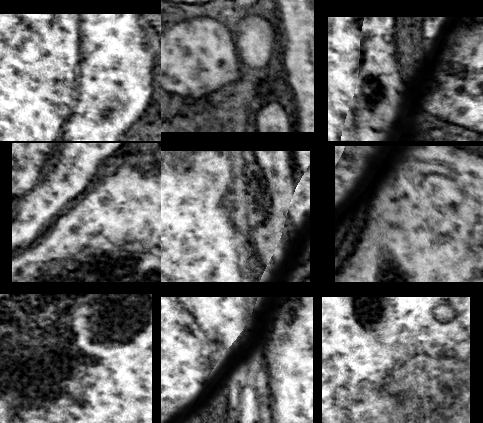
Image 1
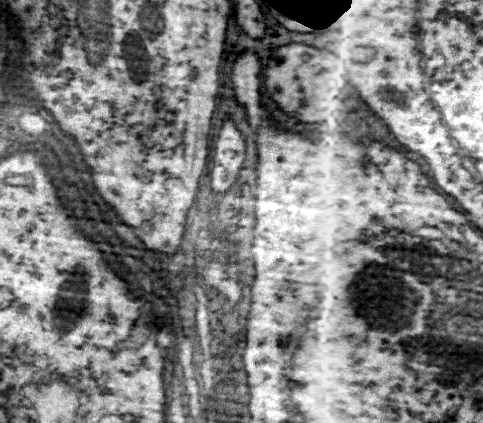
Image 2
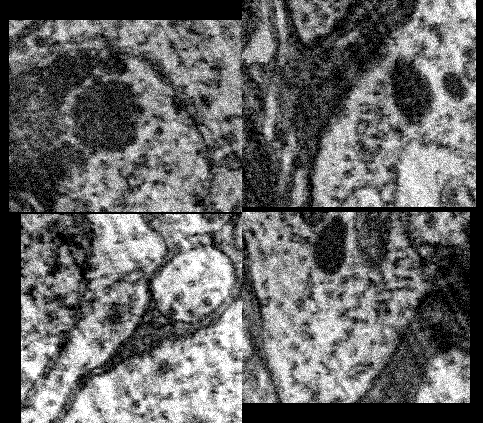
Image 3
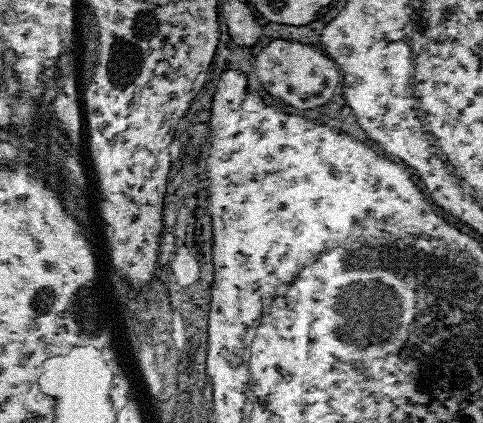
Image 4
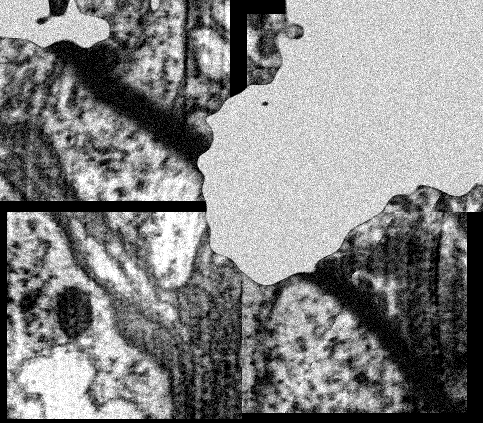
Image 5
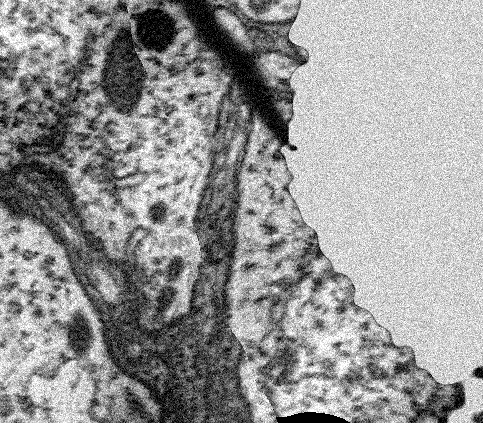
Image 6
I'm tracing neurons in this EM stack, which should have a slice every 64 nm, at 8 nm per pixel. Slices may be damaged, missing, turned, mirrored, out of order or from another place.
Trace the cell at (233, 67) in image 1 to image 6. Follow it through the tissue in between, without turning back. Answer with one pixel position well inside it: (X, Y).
(277, 72)

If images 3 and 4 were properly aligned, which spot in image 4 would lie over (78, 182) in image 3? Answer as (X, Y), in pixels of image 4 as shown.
(394, 378)

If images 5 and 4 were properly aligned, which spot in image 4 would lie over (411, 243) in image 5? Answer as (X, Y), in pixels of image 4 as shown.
(428, 246)

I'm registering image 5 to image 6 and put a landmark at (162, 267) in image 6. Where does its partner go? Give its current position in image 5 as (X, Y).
(163, 246)

